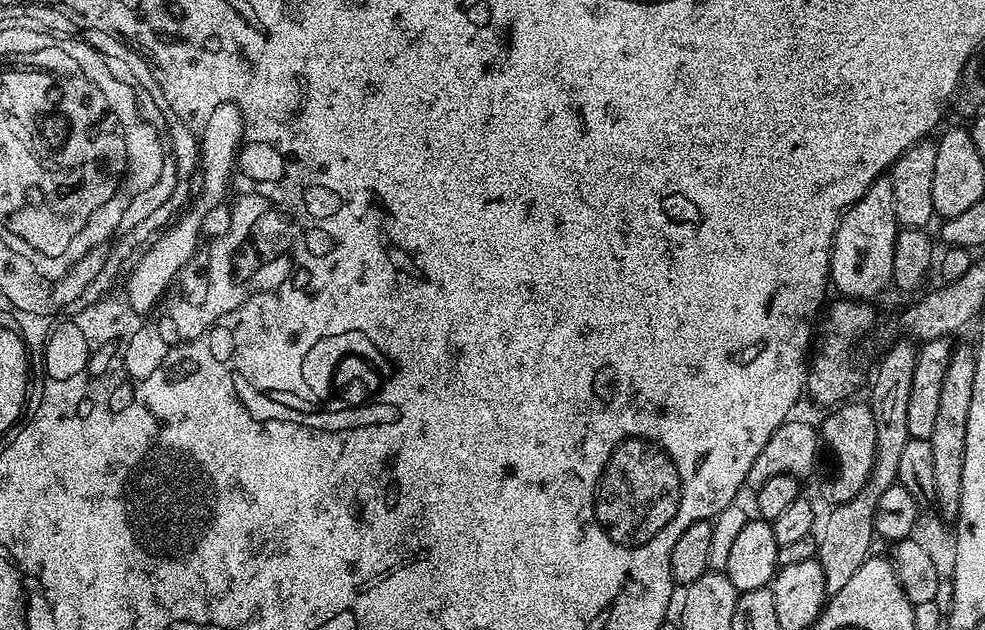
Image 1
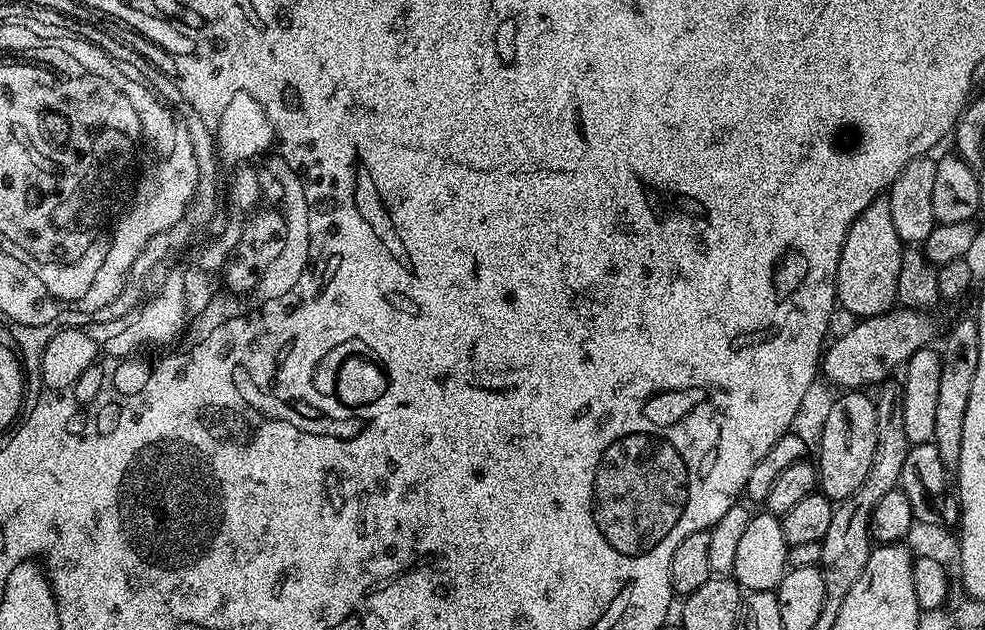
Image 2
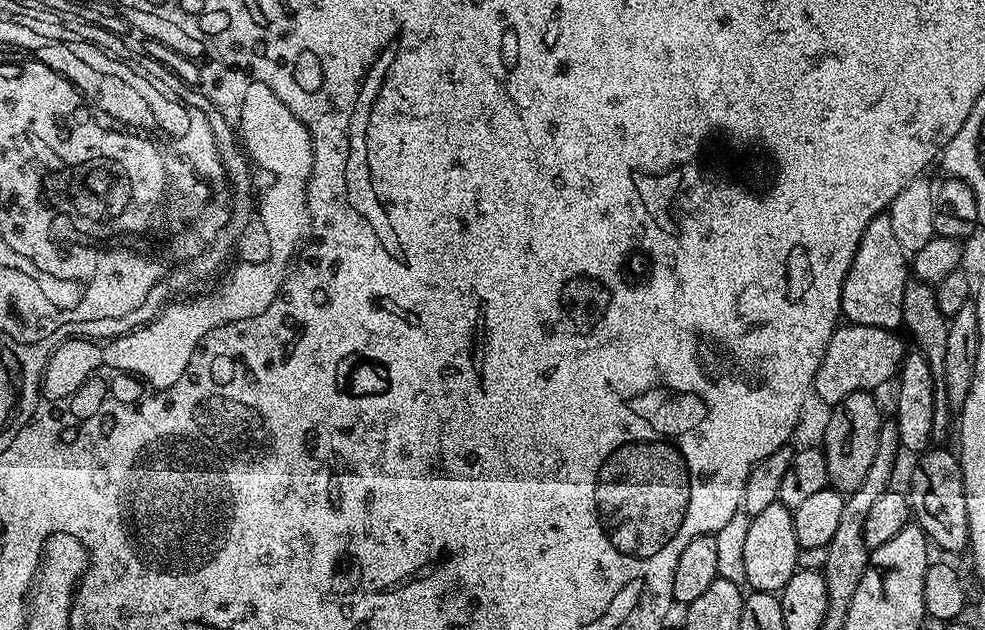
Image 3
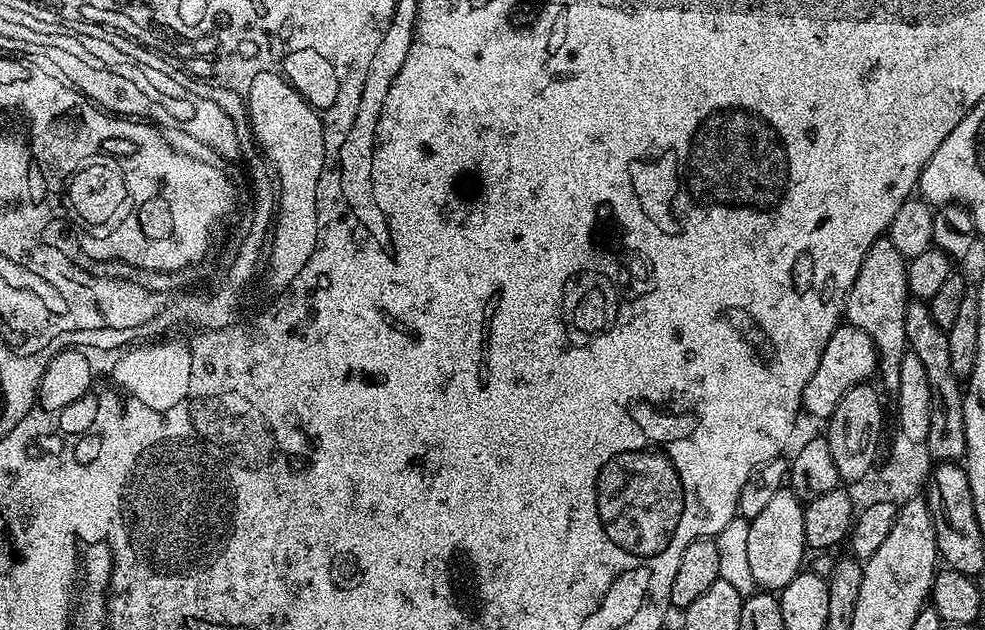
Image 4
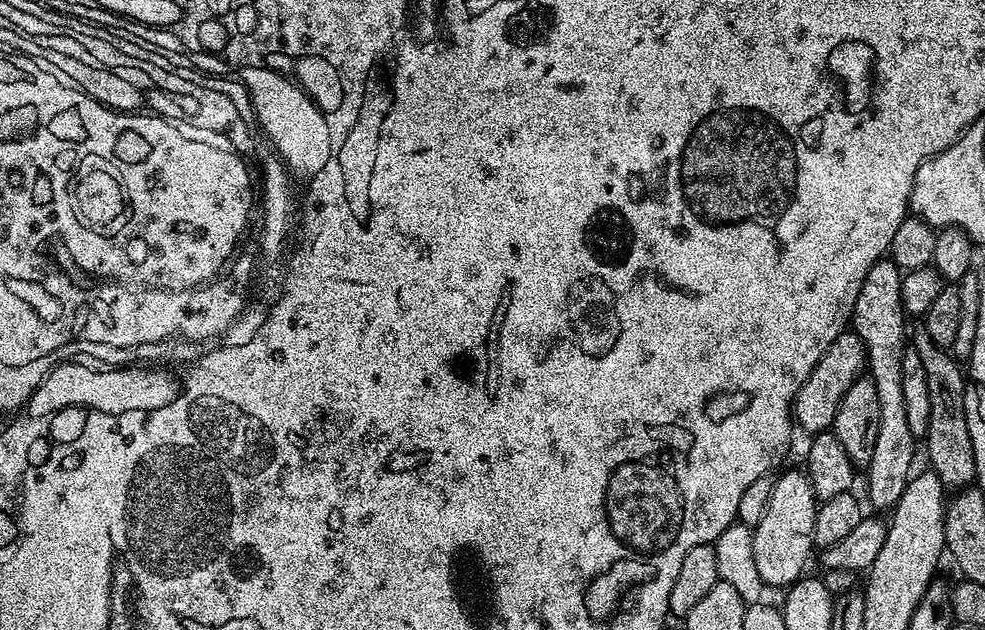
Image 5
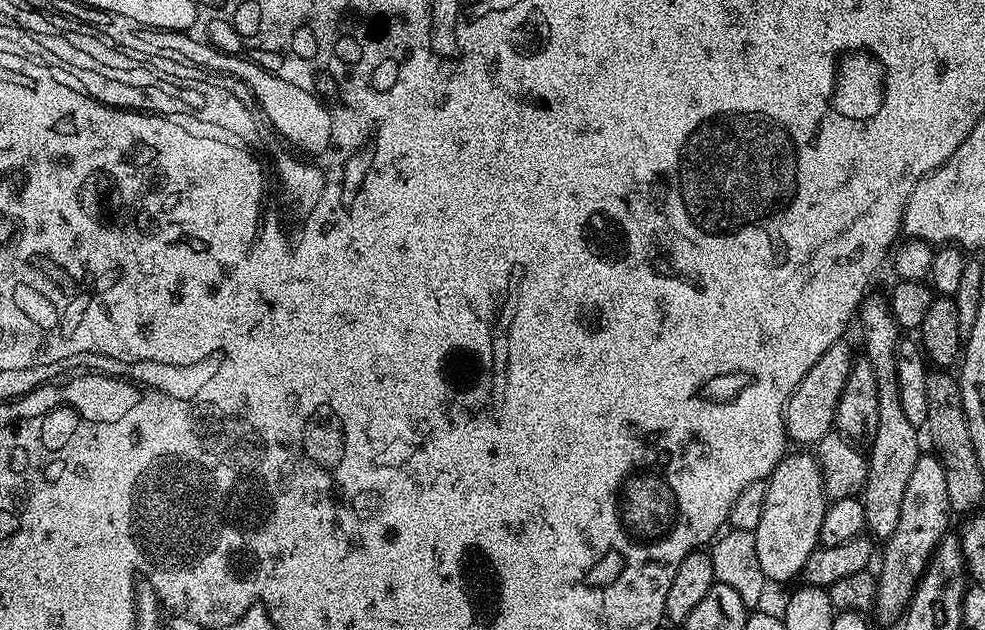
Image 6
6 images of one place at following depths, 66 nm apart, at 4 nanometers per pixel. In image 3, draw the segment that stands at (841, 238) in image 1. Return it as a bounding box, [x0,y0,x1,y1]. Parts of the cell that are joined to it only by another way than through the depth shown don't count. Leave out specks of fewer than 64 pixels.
[840,214,910,329]

